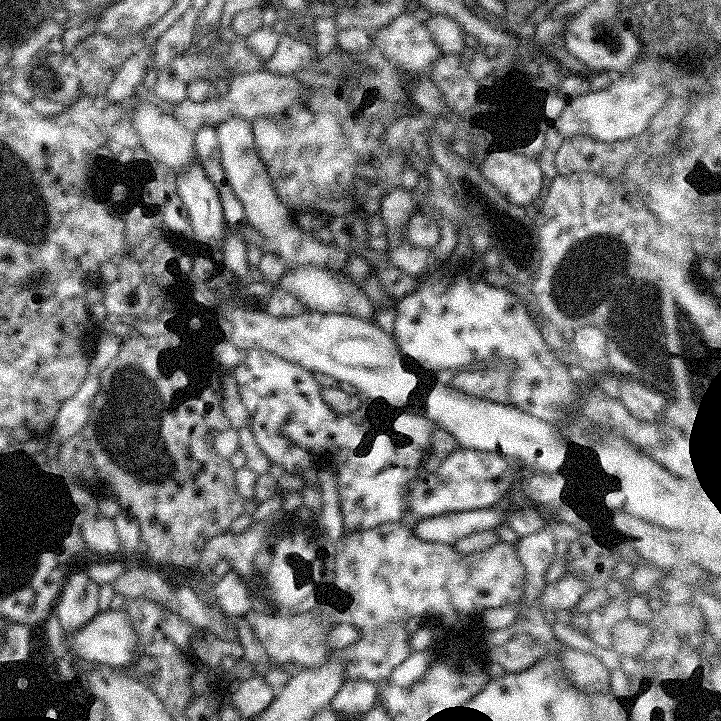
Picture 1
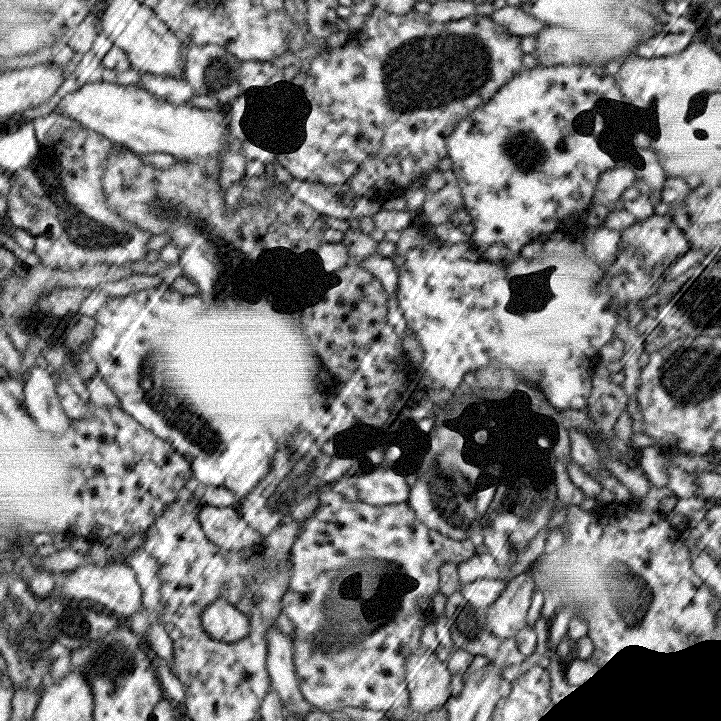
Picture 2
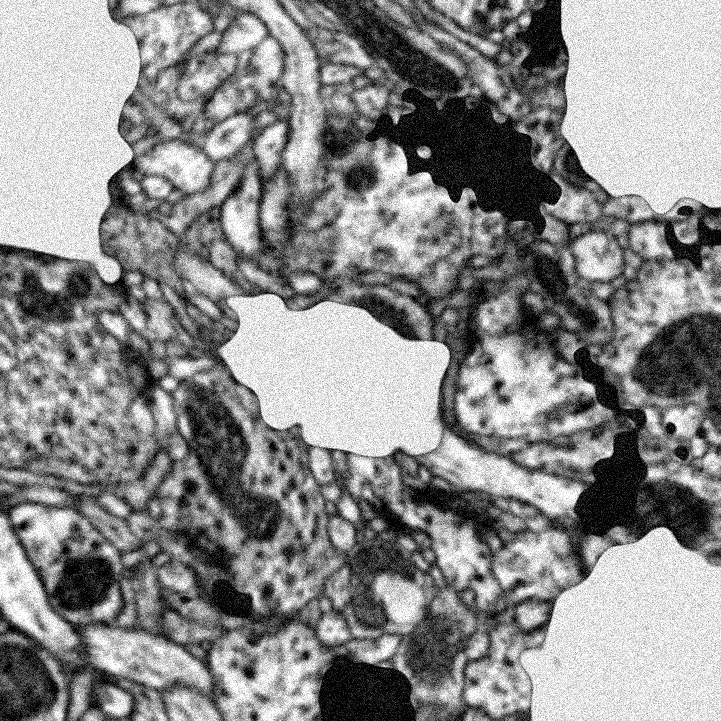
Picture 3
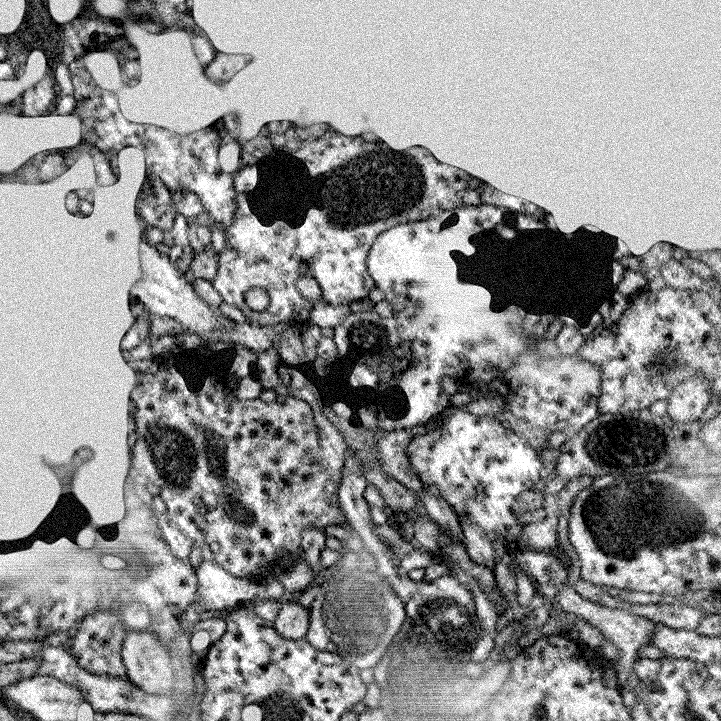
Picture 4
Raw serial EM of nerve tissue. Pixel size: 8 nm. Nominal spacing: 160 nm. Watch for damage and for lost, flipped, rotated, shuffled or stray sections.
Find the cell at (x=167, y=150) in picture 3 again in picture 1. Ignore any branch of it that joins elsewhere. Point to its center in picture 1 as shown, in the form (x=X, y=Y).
(x=161, y=137)

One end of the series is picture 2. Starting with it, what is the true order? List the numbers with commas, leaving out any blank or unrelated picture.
2, 4, 3, 1

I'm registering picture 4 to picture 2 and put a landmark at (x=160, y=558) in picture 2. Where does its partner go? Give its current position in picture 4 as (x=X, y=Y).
(x=79, y=674)

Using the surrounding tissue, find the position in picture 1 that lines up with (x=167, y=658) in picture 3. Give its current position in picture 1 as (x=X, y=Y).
(x=86, y=623)

